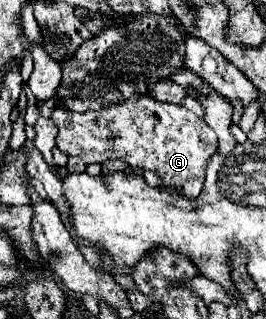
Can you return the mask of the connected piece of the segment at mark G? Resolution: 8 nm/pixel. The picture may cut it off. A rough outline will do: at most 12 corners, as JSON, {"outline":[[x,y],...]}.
{"outline":[[131,96],[59,106],[57,148],[123,158],[187,198],[201,194],[215,132],[179,104]]}

